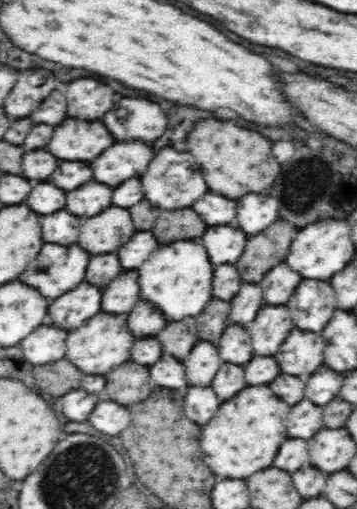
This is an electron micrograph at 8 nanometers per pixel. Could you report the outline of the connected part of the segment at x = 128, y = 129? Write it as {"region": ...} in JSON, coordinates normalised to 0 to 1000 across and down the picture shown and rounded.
{"region":[[[339,194],[289,234],[328,277],[434,277],[468,253],[468,226],[412,194]]]}

